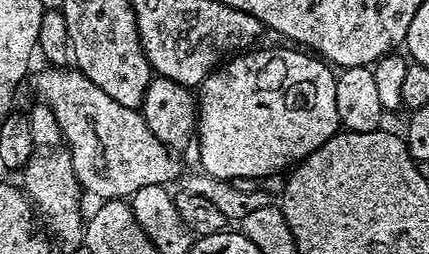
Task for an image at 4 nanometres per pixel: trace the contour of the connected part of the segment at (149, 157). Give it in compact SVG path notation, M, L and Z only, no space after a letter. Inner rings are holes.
M44 67L37 74L34 72L33 89L37 92L36 100L45 105L55 115L61 128L64 148L71 155L71 163L75 167L77 182L82 190L96 199L115 201L132 198L139 187L152 185L168 186L181 173L181 165L174 154L155 135L151 135L151 127L147 127L145 118L131 107L123 107L123 103L115 103L111 95L99 91L87 75L83 75L76 67Z

